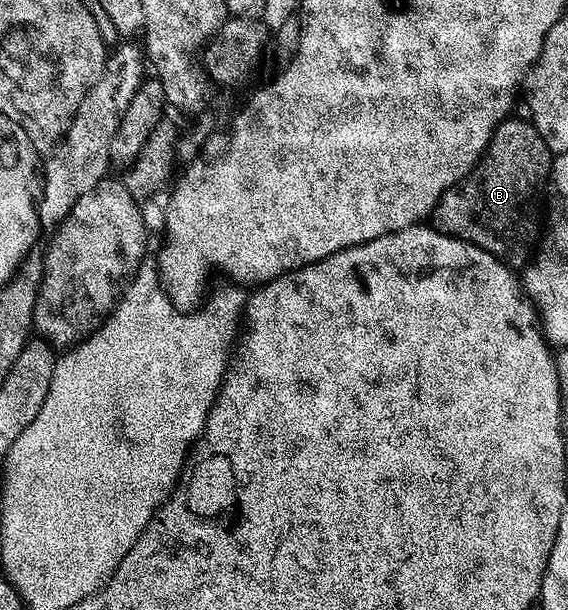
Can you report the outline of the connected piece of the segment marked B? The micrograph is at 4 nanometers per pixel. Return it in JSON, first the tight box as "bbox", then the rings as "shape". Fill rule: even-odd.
{"bbox":[432,117,552,269],"shape":[[[511,117],[494,130],[494,136],[478,164],[458,186],[442,195],[441,201],[435,205],[432,212],[434,230],[492,253],[511,269],[525,268],[539,246],[538,198],[542,195],[542,186],[547,186],[552,162],[552,153],[548,145],[544,145],[544,137],[540,137],[533,123],[522,119]]]}

